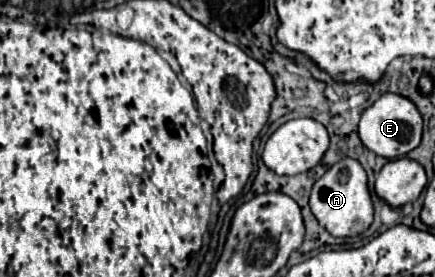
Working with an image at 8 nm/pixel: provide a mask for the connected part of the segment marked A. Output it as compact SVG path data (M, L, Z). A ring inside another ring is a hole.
M343 158L331 166L315 184L309 196L309 206L319 224L337 238L349 238L363 234L373 222L373 204L367 188L367 174L363 166L353 158Z

